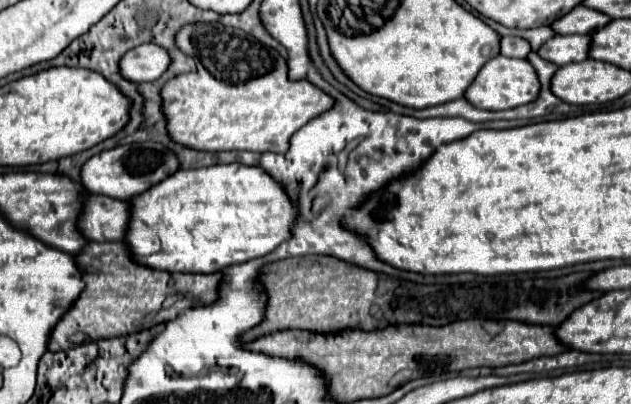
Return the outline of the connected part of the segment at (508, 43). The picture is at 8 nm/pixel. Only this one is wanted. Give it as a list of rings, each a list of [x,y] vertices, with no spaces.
[[[511,35],[511,37],[503,37],[501,39],[501,53],[505,57],[527,57],[531,53],[531,45],[529,41],[525,41],[523,37]]]

